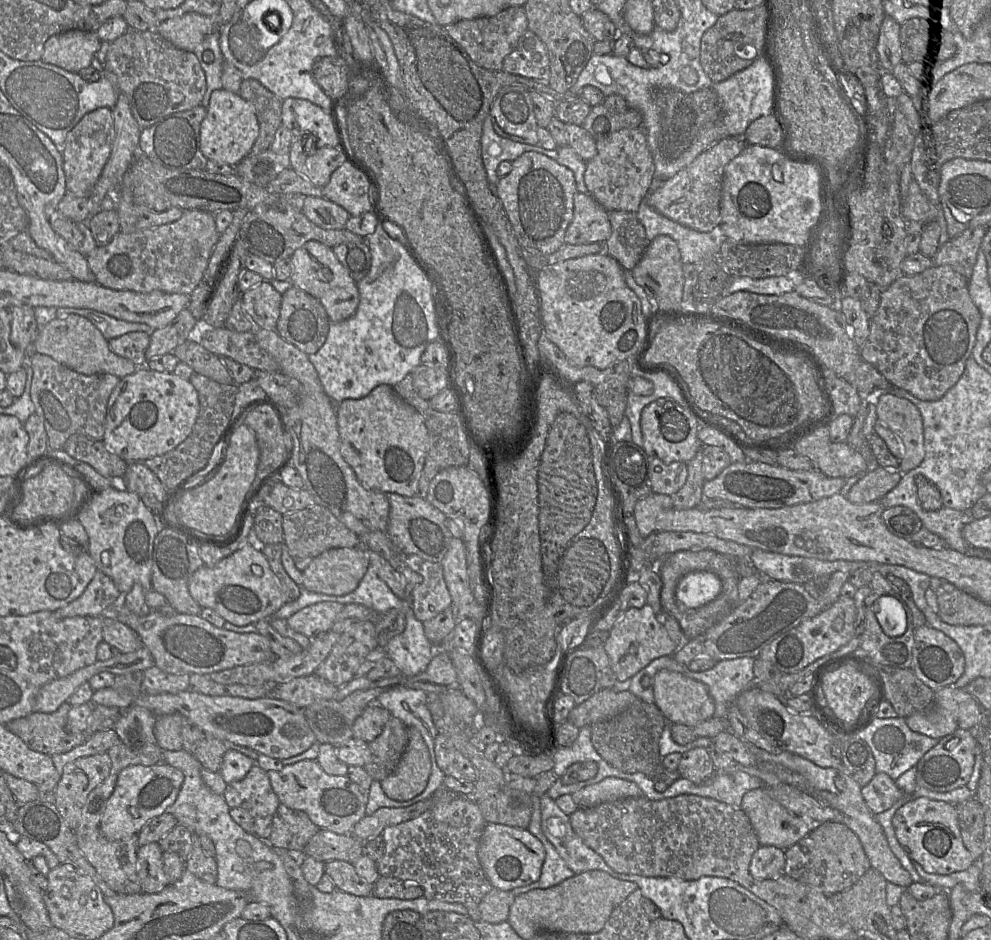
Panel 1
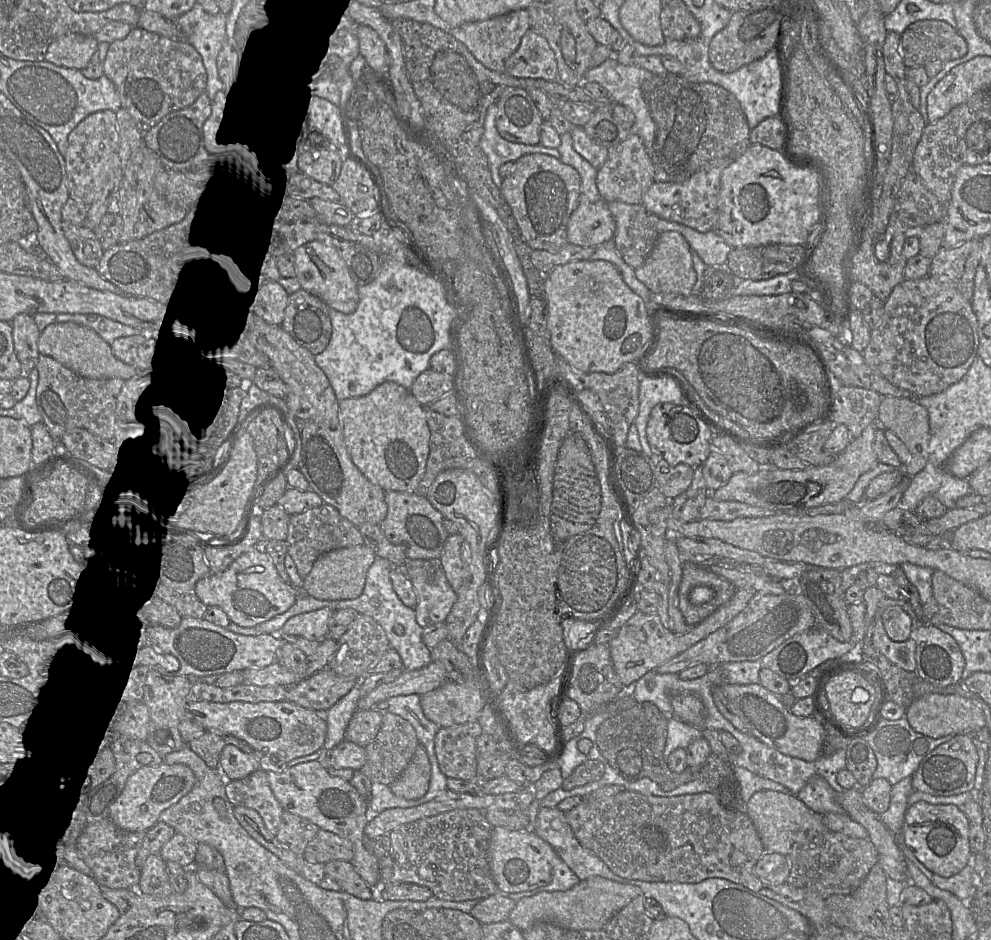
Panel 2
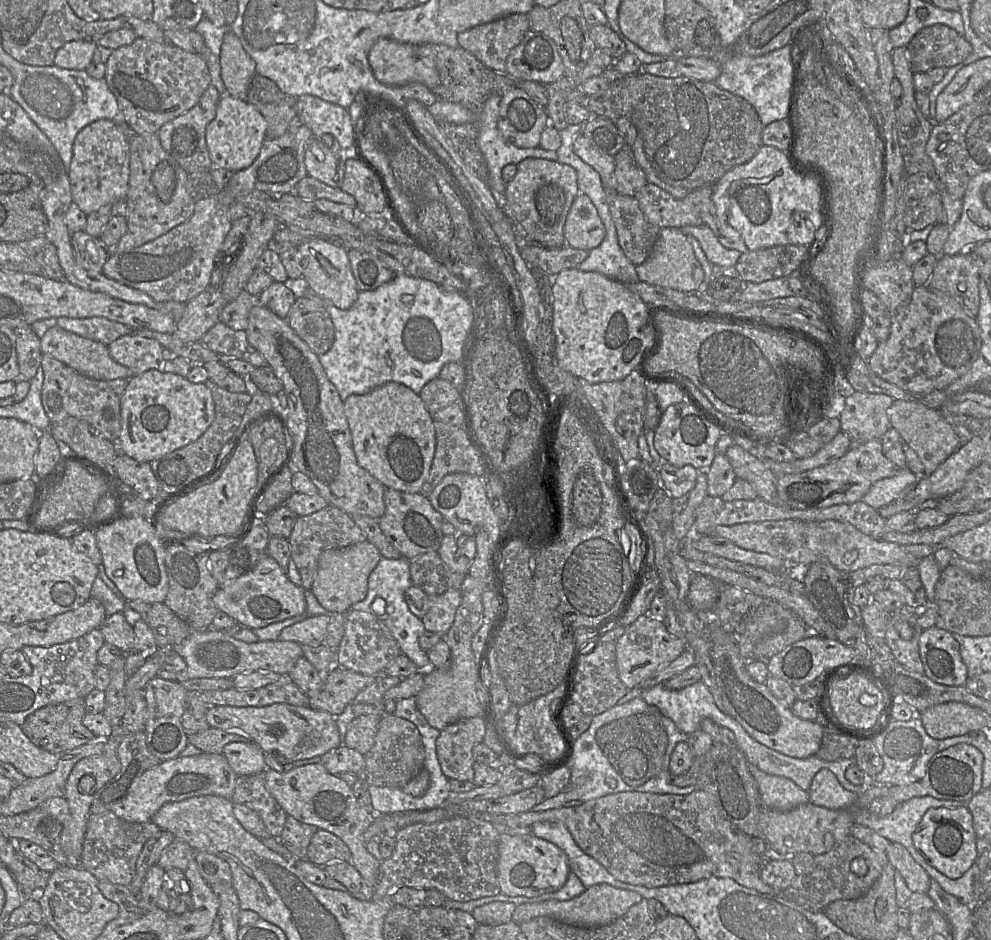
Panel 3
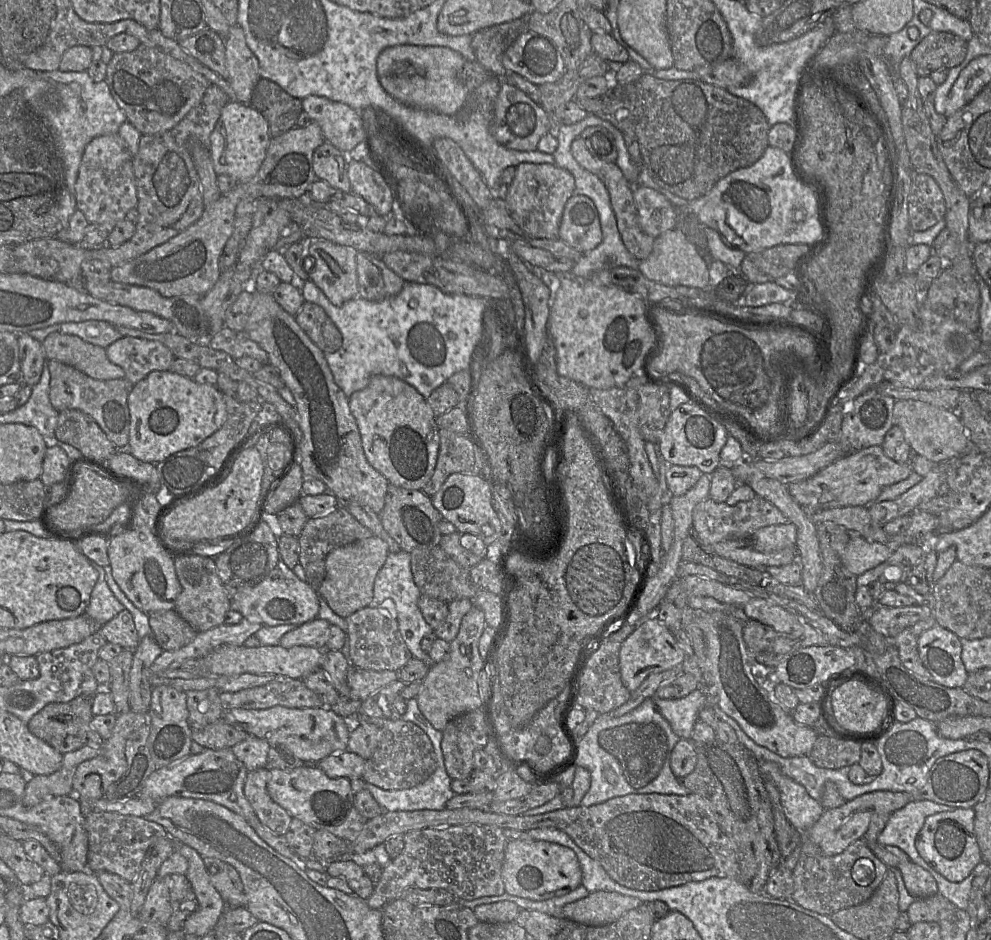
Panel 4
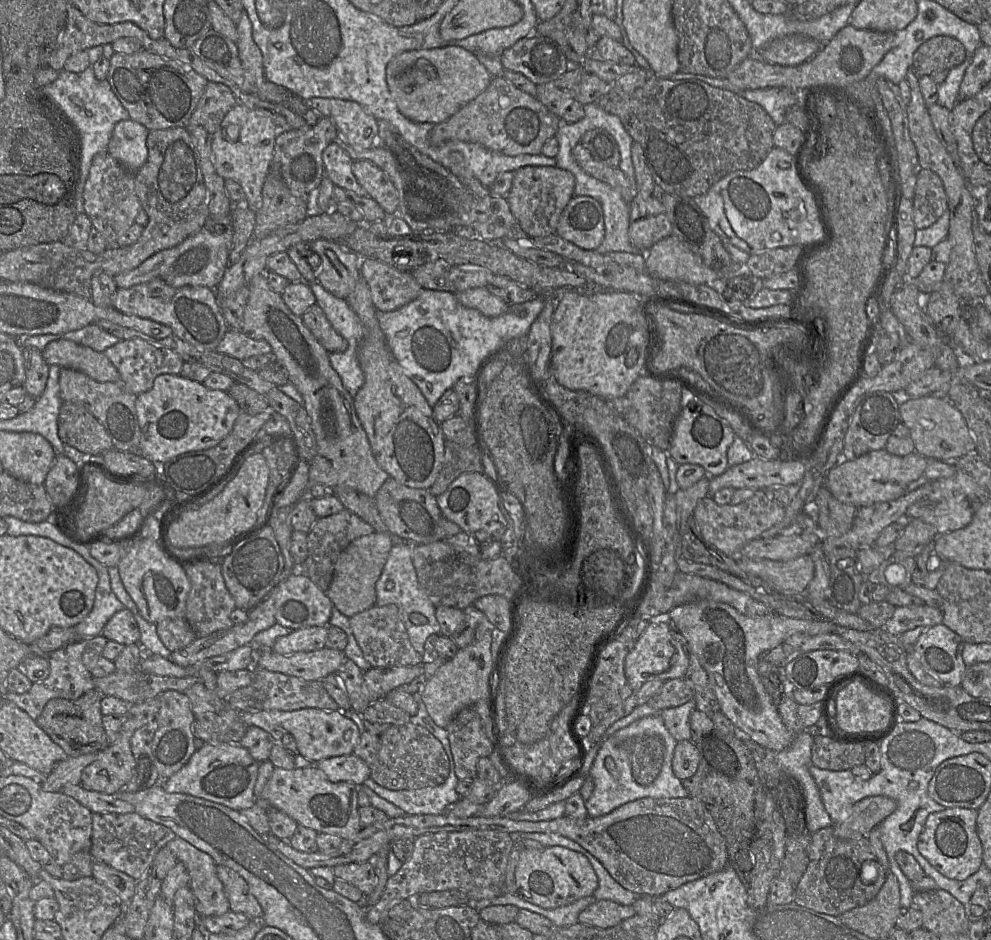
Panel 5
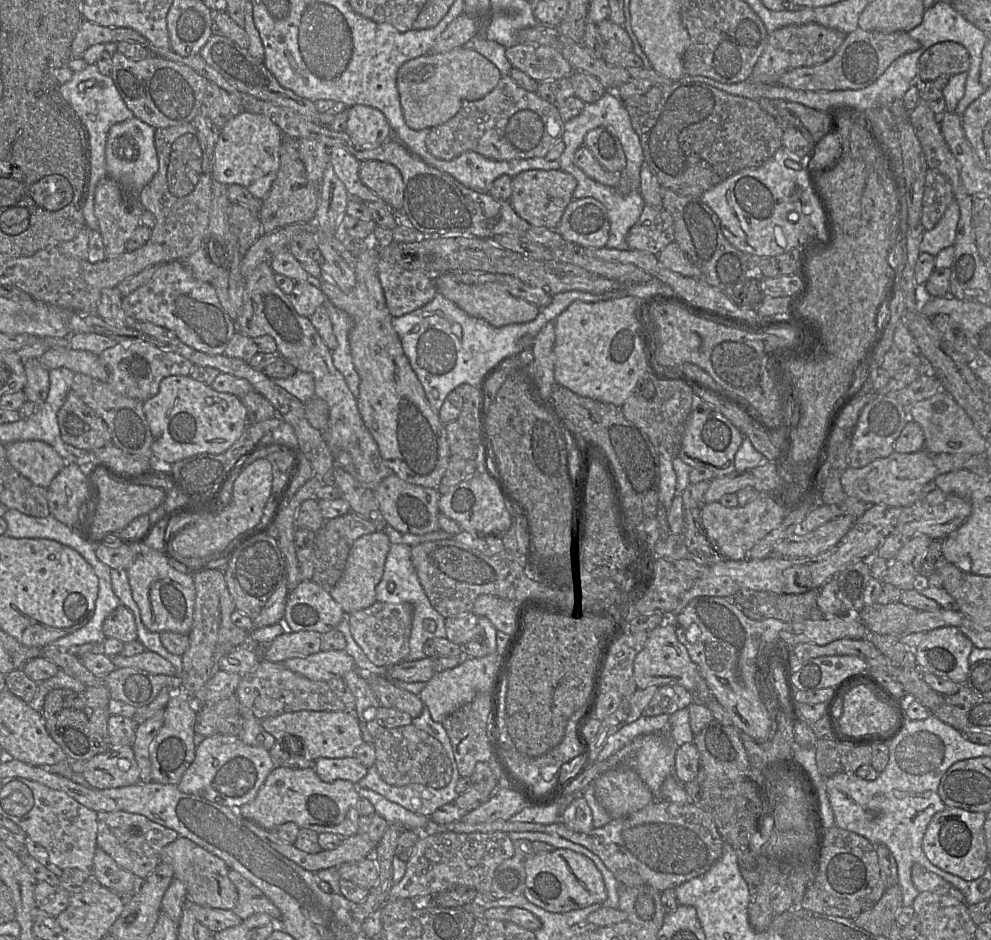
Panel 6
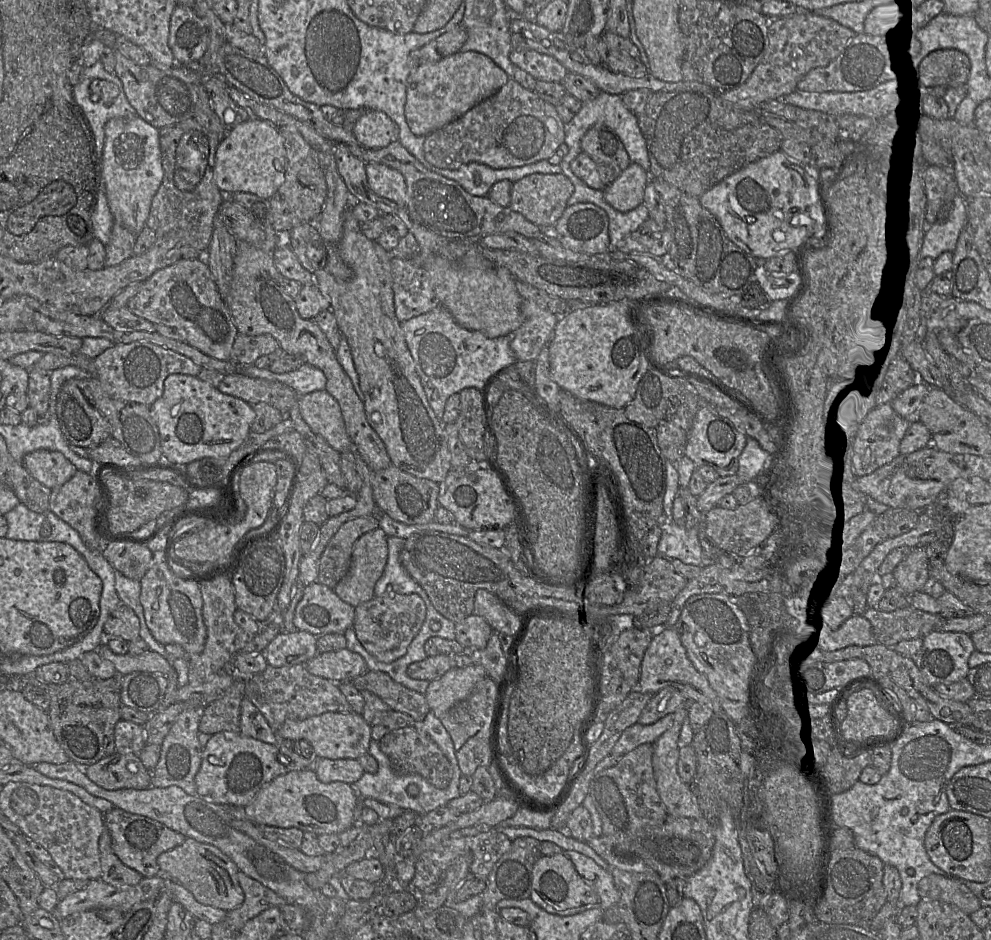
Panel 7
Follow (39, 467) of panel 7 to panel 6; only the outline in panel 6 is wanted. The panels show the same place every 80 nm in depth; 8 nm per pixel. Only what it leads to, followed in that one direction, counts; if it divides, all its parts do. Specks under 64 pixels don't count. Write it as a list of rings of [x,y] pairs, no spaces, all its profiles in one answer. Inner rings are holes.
[[[40,440],[17,441],[5,445],[11,466],[35,485],[47,488],[65,466],[64,459]]]

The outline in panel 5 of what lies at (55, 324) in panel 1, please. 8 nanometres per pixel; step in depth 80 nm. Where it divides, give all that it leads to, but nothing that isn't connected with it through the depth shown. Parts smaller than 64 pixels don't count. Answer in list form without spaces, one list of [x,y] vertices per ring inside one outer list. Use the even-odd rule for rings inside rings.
[[[59,339],[46,345],[42,351],[46,363],[71,368],[85,373],[98,382],[118,382],[120,373],[103,352],[76,342]]]

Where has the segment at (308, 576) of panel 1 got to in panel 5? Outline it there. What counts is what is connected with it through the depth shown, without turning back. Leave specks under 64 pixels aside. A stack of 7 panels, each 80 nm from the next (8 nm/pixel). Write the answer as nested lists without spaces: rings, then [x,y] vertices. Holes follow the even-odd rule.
[[[374,532],[353,540],[339,555],[329,588],[325,591],[333,606],[348,618],[375,605],[375,585],[393,546],[390,532]]]

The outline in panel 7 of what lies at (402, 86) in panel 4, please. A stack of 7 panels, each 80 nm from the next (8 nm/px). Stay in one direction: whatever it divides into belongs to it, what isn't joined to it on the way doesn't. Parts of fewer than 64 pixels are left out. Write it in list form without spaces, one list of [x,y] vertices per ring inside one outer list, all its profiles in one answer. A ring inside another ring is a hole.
[[[474,51],[457,52],[414,69],[407,80],[405,117],[413,134],[427,136],[494,95],[509,76],[491,58]]]

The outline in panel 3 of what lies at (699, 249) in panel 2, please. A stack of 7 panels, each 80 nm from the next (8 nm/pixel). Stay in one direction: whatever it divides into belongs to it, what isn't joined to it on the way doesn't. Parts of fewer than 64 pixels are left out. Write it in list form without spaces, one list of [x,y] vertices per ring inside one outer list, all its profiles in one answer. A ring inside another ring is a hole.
[[[701,224],[696,226],[683,226],[680,229],[687,236],[693,236],[699,241],[711,264],[735,267],[742,253],[723,246],[709,226]]]

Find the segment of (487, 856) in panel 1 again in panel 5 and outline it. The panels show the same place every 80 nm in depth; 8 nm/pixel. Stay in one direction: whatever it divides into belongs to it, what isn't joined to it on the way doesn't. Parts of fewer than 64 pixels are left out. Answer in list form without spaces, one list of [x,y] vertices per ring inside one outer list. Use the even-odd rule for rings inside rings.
[[[562,846],[523,848],[515,870],[515,882],[516,893],[513,894],[543,908],[557,908],[592,896],[599,884],[589,860],[581,853]]]

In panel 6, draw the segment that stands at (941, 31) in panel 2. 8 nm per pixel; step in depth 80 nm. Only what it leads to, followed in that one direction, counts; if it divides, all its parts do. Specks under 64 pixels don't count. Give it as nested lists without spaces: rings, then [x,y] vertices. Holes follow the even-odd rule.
[[[940,42],[925,50],[918,60],[917,82],[932,82],[940,76],[954,76],[968,72],[970,56],[967,49],[956,42]]]

